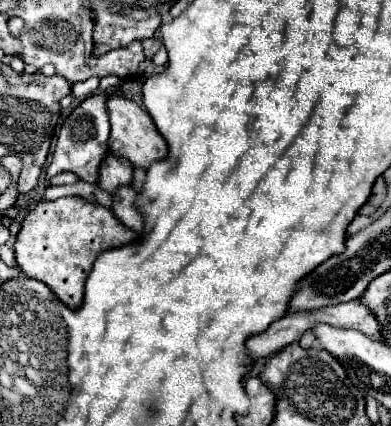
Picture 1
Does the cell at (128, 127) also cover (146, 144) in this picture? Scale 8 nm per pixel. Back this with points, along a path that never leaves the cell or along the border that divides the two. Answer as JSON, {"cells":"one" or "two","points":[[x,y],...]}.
{"cells":"one","points":[[134,139]]}

